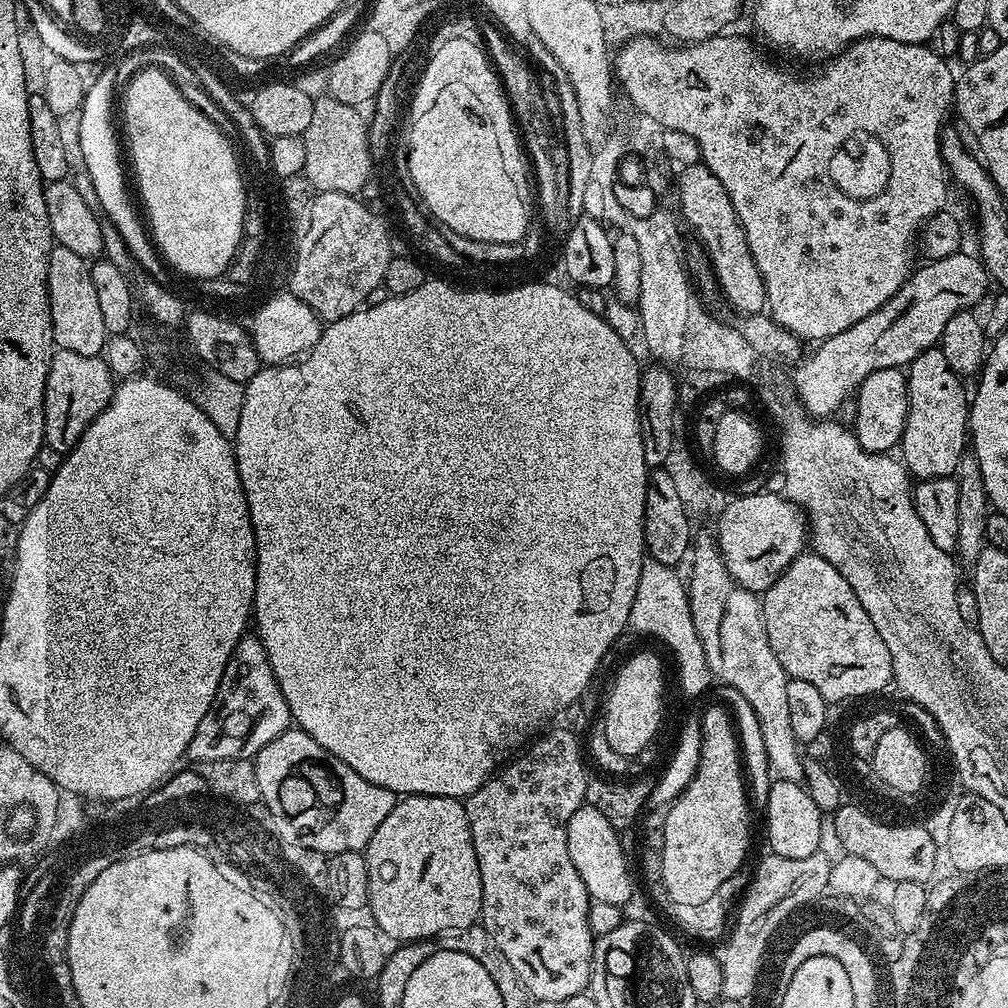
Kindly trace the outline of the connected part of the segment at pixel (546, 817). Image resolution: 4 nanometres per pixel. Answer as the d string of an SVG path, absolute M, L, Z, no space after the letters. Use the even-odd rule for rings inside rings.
M564 728L546 732L527 751L505 763L488 777L485 784L478 786L478 790L471 792L464 800L464 809L470 822L478 870L482 874L479 923L506 956L514 974L530 995L551 1006L574 998L574 994L589 987L594 937L592 927L588 925L590 897L586 882L582 882L578 870L574 870L568 849L568 823L574 818L574 810L586 803L584 795L590 776L584 773L585 753L574 733Z

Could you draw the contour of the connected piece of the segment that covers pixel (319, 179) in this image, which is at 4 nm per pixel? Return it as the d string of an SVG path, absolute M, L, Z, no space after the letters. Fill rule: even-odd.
M327 94L316 100L310 126L304 131L306 146L306 166L302 175L312 183L317 193L347 192L351 194L359 188L368 172L368 155L364 141L368 139L366 120L359 116L357 109L350 104L338 102Z

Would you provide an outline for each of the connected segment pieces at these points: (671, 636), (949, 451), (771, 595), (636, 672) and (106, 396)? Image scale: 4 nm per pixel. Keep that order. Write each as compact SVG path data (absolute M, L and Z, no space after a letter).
M651 558L645 559L642 574L638 574L638 591L634 593L634 606L630 610L628 622L631 631L641 632L644 636L653 636L654 639L661 640L672 651L672 656L676 659L676 672L680 675L681 690L688 696L700 696L707 690L708 683L713 683L714 677L708 668L704 647L698 638L698 630L694 630L694 618L690 610L685 581L682 576L680 580L676 571L677 569L671 564L663 564Z
M939 347L928 348L922 354L918 354L918 358L914 358L914 362L907 365L906 375L908 378L908 417L898 445L902 463L917 481L952 476L960 464L960 459L966 454L966 445L970 440L969 393L964 393L964 388L960 385L963 384L961 377L957 376L954 370L950 370L950 362L946 362L946 354L942 354Z
M805 551L790 562L788 569L762 593L762 607L766 634L778 662L782 662L791 679L810 682L824 701L852 700L855 696L872 698L876 696L874 689L886 679L892 679L890 650L886 650L886 642L882 642L882 634L874 630L870 614L862 610L862 602L858 602L854 590L850 590L850 582L815 551Z
M636 652L620 669L616 672L616 677L612 680L612 689L608 692L608 701L604 704L604 717L602 717L602 723L606 730L606 742L610 742L610 750L618 750L619 754L622 754L629 758L636 758L640 751L646 750L647 743L654 739L655 736L660 735L661 725L666 720L666 714L664 714L664 664L655 656L652 652Z
M74 350L53 351L50 374L44 391L44 442L67 454L82 434L112 400L114 377L103 355L74 354Z

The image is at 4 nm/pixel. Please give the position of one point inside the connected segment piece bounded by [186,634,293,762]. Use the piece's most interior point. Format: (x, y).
(249, 709)

